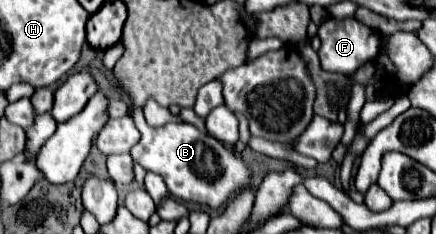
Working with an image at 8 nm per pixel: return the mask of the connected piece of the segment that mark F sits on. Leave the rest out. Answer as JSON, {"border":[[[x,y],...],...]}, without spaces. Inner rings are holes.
{"border":[[[328,17],[320,25],[318,35],[322,39],[322,47],[318,51],[318,57],[320,57],[322,69],[326,69],[326,71],[352,75],[360,65],[364,65],[366,61],[372,61],[372,59],[376,59],[380,55],[380,47],[382,47],[380,33],[376,33],[374,29],[358,23],[354,17],[348,17],[348,19]]]}

